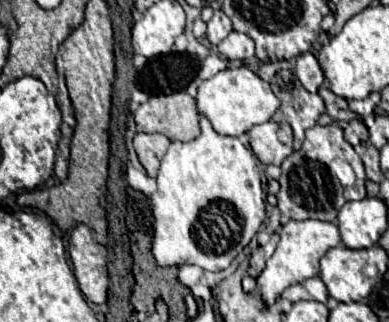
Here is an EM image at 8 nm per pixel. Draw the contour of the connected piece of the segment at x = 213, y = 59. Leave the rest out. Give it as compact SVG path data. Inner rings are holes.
M211 53L201 62L197 77L200 79L208 79L214 74L228 68L228 65L228 61L221 58L216 53Z

